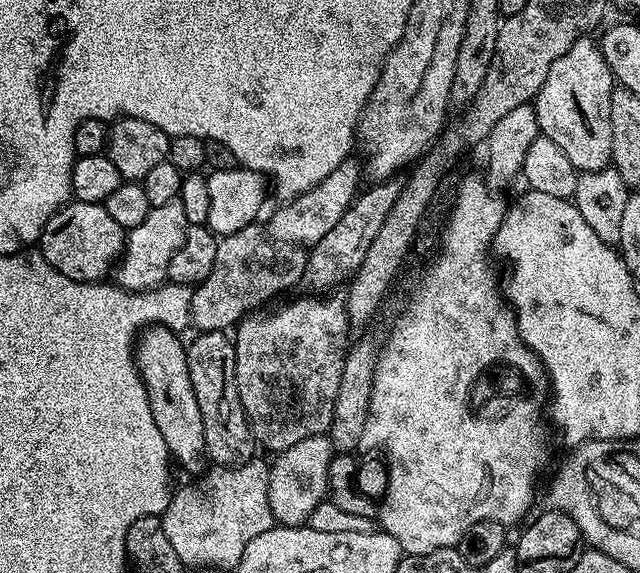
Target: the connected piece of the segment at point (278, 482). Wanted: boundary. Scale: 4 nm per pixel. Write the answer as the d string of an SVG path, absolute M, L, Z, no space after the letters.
M327 434L308 436L277 454L269 464L268 499L277 524L299 528L307 524L314 507L325 500L329 483L329 463L335 449Z

